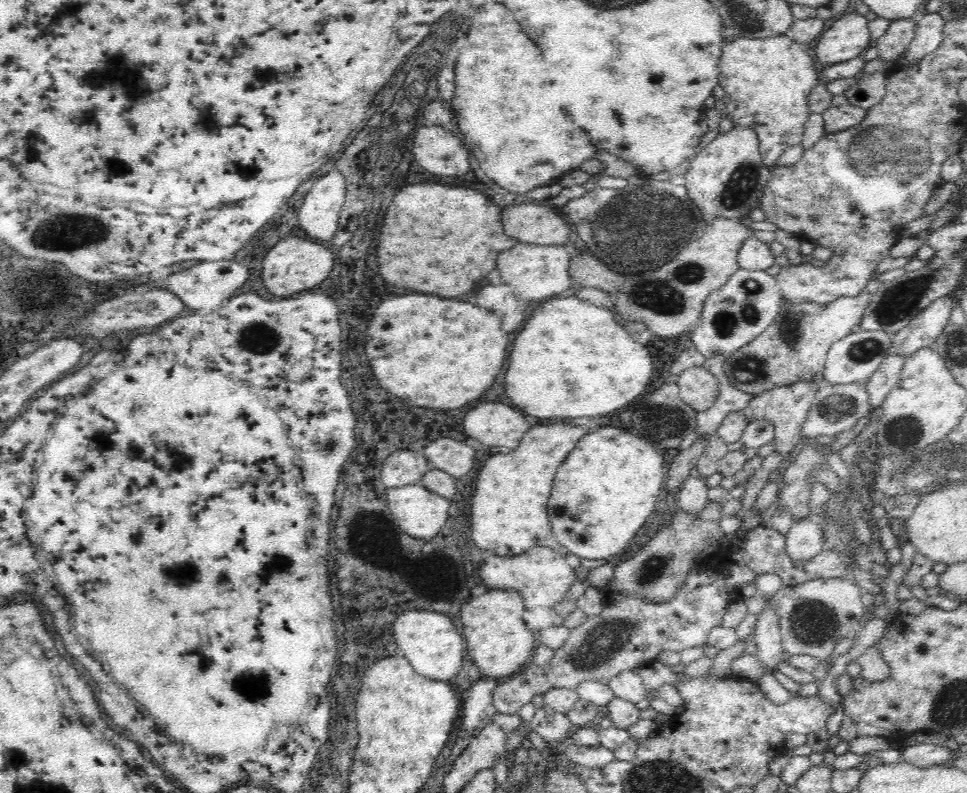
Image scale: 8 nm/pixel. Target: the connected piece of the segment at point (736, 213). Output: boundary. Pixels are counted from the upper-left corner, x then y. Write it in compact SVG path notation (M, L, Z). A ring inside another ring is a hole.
M736 126L716 136L685 166L682 173L686 192L707 225L718 218L742 220L749 217L752 210L759 208L758 202L772 176L771 168L760 156L757 132L747 126Z

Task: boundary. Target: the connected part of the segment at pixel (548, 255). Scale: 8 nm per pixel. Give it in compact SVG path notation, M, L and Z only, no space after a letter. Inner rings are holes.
M518 242L514 248L506 250L498 258L498 270L506 284L510 284L520 296L528 301L538 301L543 298L554 298L570 288L570 262L572 256L564 250L562 245L539 246Z

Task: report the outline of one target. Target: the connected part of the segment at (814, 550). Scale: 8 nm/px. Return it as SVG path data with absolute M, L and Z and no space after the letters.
M812 518L794 522L786 534L786 552L792 560L806 562L820 554L826 547L822 523Z

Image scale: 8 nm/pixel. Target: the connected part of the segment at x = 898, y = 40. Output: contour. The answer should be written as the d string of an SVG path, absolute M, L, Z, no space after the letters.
M909 17L892 21L886 34L875 40L873 45L878 48L878 57L885 62L905 52L915 37L918 17Z

